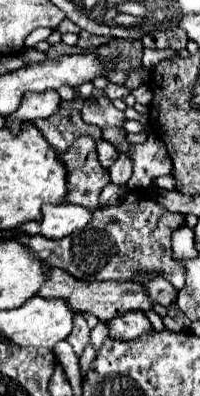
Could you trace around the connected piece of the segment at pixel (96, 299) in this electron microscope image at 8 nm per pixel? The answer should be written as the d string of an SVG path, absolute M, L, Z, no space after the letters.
M50 269L50 275L46 277L44 285L38 289L40 297L44 299L64 299L66 305L70 305L72 311L78 313L94 313L100 321L110 321L122 313L128 311L148 311L154 305L150 303L150 299L146 297L144 289L140 283L112 283L112 281L94 281L94 283L86 283L86 281L78 281L74 279L70 273L62 271L62 269Z

